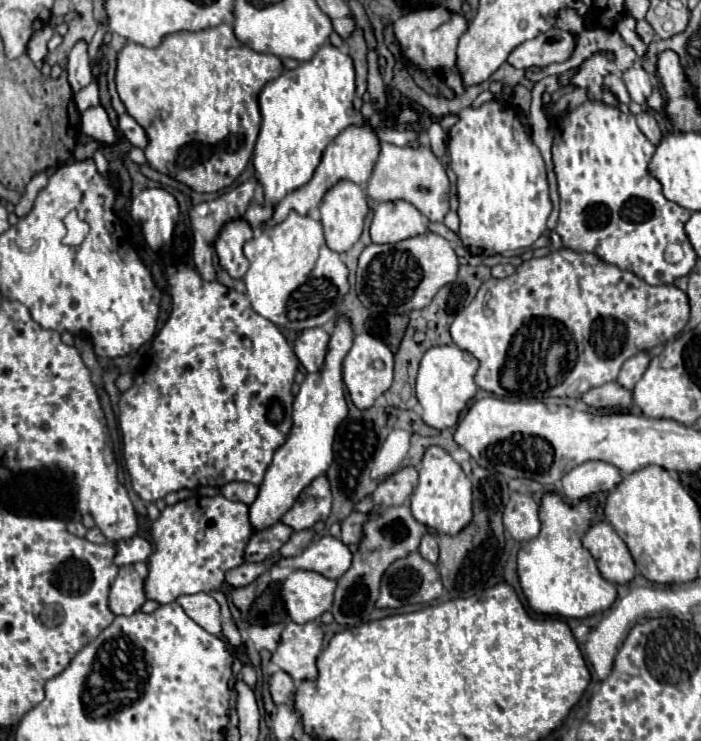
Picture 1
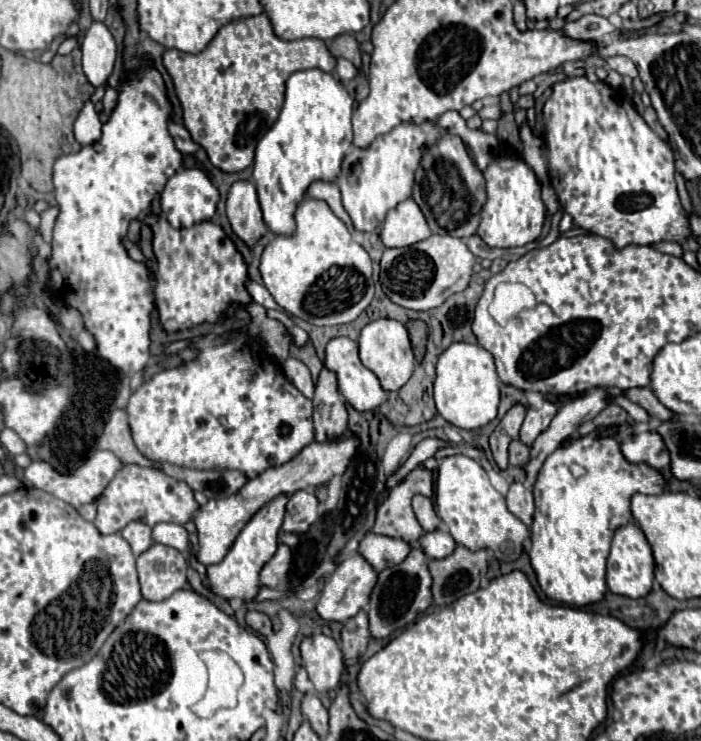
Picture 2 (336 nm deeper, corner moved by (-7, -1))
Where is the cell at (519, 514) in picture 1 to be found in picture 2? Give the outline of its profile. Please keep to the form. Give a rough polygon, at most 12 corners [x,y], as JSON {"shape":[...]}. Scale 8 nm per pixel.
{"shape":[[519,482],[511,484],[507,508],[525,526],[531,526],[533,494]]}

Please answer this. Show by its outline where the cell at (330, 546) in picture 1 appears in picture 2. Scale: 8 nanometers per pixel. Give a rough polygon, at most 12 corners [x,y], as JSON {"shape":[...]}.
{"shape":[[367,532],[359,554],[381,572],[409,554],[409,544]]}

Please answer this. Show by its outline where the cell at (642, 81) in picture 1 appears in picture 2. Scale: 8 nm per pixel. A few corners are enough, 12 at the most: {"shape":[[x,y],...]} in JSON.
{"shape":[[625,56],[607,58],[611,70],[637,78],[637,66]]}

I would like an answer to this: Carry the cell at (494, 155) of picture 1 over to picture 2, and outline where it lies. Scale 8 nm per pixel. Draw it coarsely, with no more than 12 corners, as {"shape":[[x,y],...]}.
{"shape":[[499,150],[483,170],[477,236],[491,248],[537,240],[541,186]]}

